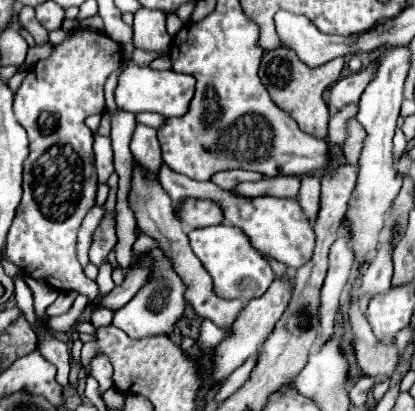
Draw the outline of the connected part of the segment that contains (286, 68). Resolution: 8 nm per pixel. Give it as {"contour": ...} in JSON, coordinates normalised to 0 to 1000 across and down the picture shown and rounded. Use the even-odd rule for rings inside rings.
{"contour":[[[675,114],[675,119],[636,129],[631,153],[627,153],[627,192],[631,192],[636,212],[646,217],[655,246],[670,260],[689,265],[708,285],[708,294],[718,299],[718,309],[728,319],[742,319],[761,333],[786,333],[795,275],[790,275],[790,260],[776,241],[776,226],[790,207],[800,207],[814,192],[824,163],[829,163],[829,144],[814,139],[814,144],[800,144],[795,153],[786,153],[786,158],[752,168],[752,163],[733,158],[704,119]]]}

